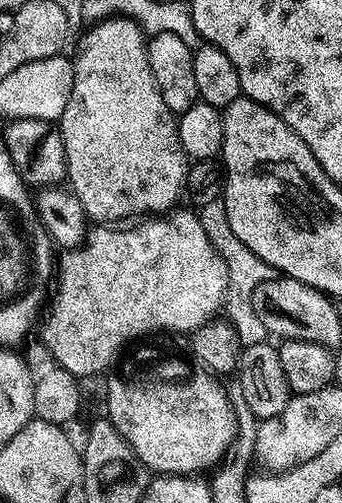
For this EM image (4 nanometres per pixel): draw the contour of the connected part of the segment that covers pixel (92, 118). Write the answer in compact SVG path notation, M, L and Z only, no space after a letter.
M111 17L91 24L92 27L80 39L80 52L74 55L72 68L74 69L74 89L70 89L70 101L66 101L66 109L58 120L58 130L64 148L66 149L66 176L67 186L82 201L82 209L92 221L124 221L127 215L135 211L140 213L162 213L167 209L177 206L176 198L184 195L184 182L188 176L190 160L184 154L182 145L178 141L178 129L176 128L177 116L166 109L166 101L162 101L162 93L158 89L158 81L154 81L154 73L150 69L150 57L148 56L148 39L143 28L135 20L125 17Z

